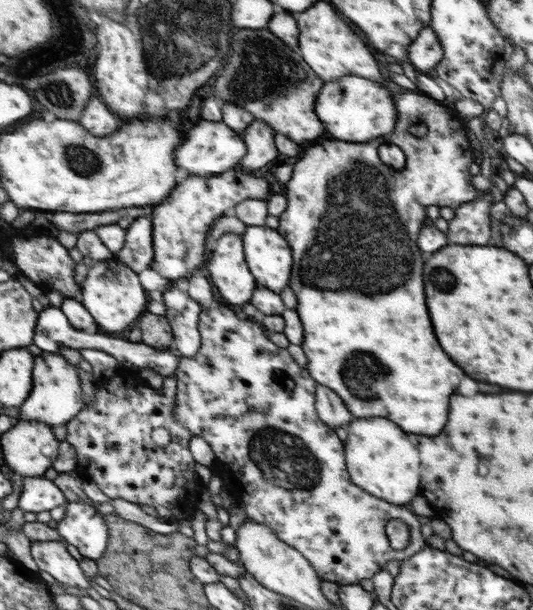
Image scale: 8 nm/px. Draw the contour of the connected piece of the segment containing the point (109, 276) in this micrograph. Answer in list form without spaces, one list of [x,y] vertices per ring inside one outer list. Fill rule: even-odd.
[[[116,257],[95,261],[89,270],[88,278],[84,281],[82,296],[80,301],[90,310],[92,317],[96,318],[100,328],[120,334],[142,317],[142,312],[148,304],[148,296],[140,284],[138,272]]]

